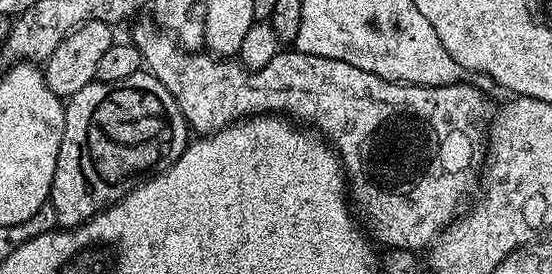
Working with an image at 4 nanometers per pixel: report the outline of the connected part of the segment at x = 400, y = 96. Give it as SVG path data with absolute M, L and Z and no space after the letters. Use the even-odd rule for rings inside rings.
M148 18L139 20L132 28L130 43L139 50L143 67L170 90L193 133L211 134L237 120L269 114L291 118L304 126L315 126L339 156L346 177L347 195L362 220L364 215L363 223L373 241L381 240L388 248L405 248L415 253L427 249L461 211L464 195L471 190L472 183L477 183L486 129L494 108L488 105L491 104L489 97L472 83L450 86L393 84L386 78L378 78L378 74L366 74L358 70L358 66L350 66L350 62L318 58L318 54L302 54L295 50L281 50L262 66L262 70L251 72L232 58L221 58L204 50L187 52L159 24ZM416 160L424 160L424 164L416 168Z

